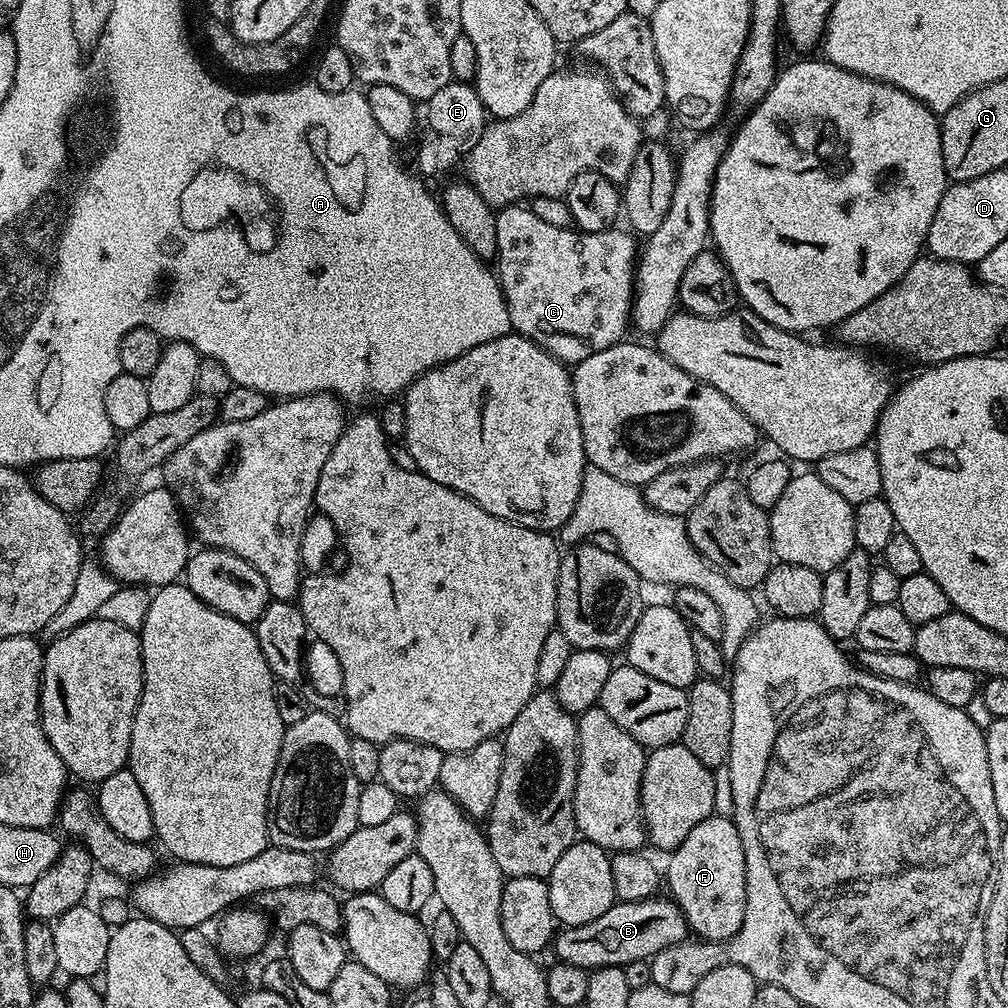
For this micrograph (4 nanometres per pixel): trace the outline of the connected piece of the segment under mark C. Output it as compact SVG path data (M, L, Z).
M509 204L508 207L499 209L496 214L496 225L498 226L498 246L495 259L500 260L498 279L500 289L504 292L504 301L510 314L513 333L524 336L527 340L533 340L538 346L542 346L542 350L546 350L554 358L558 358L563 364L569 366L581 364L586 358L590 358L590 354L598 354L598 350L606 350L625 339L624 331L630 328L634 281L638 267L638 240L631 231L625 230L623 227L620 229L620 226L613 226L601 232L581 232L575 227L550 226L546 222L542 222L542 219L532 212L531 207L520 204Z

